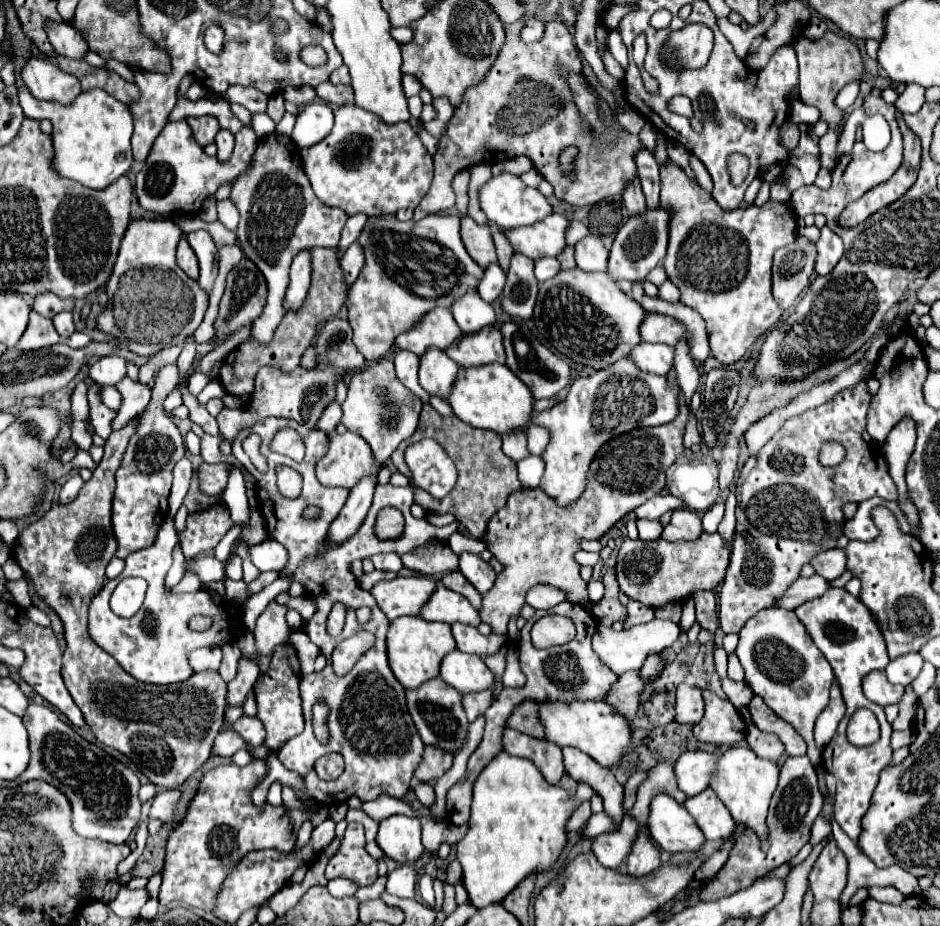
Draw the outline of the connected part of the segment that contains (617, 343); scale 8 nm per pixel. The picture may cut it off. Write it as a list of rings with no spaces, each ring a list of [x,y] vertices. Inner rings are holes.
[[[578,267],[560,271],[552,281],[544,281],[540,285],[538,301],[534,307],[534,323],[538,333],[562,355],[594,369],[604,369],[604,367],[608,369],[608,365],[614,365],[618,359],[628,357],[632,347],[642,343],[640,325],[644,317],[646,317],[644,307],[636,303],[632,297],[624,295],[620,287],[612,281],[612,277],[608,277],[608,273],[584,273]]]

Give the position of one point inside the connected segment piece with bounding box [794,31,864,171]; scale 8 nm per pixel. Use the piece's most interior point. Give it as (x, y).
(826, 65)

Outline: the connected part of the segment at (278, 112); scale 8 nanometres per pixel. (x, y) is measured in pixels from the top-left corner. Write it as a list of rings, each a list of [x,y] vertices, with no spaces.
[[[278,93],[278,95],[272,95],[270,101],[268,101],[268,111],[266,111],[276,123],[280,123],[282,115],[284,115],[284,97]]]

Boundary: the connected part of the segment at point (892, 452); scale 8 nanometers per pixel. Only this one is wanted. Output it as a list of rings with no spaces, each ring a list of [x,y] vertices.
[[[904,417],[896,423],[896,427],[890,431],[890,435],[886,439],[884,459],[888,463],[888,471],[898,487],[898,501],[900,501],[900,507],[904,509],[904,517],[908,517],[910,525],[920,525],[920,517],[918,517],[914,505],[910,503],[908,487],[904,481],[906,463],[912,455],[914,443],[916,443],[916,423],[912,417]]]

